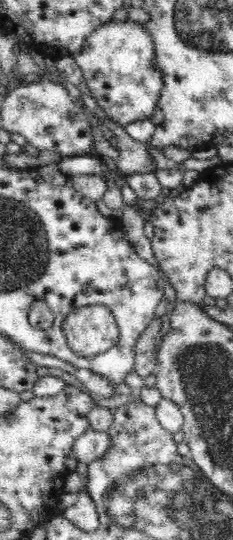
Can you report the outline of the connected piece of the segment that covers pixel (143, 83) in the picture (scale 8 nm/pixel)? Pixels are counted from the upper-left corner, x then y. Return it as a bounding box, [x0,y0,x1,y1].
[73,19,164,129]

